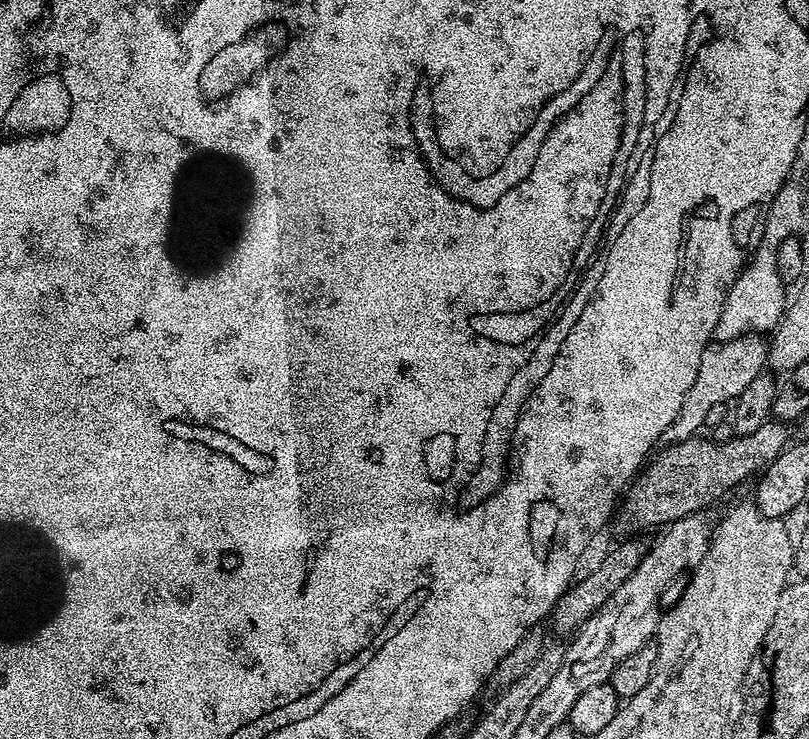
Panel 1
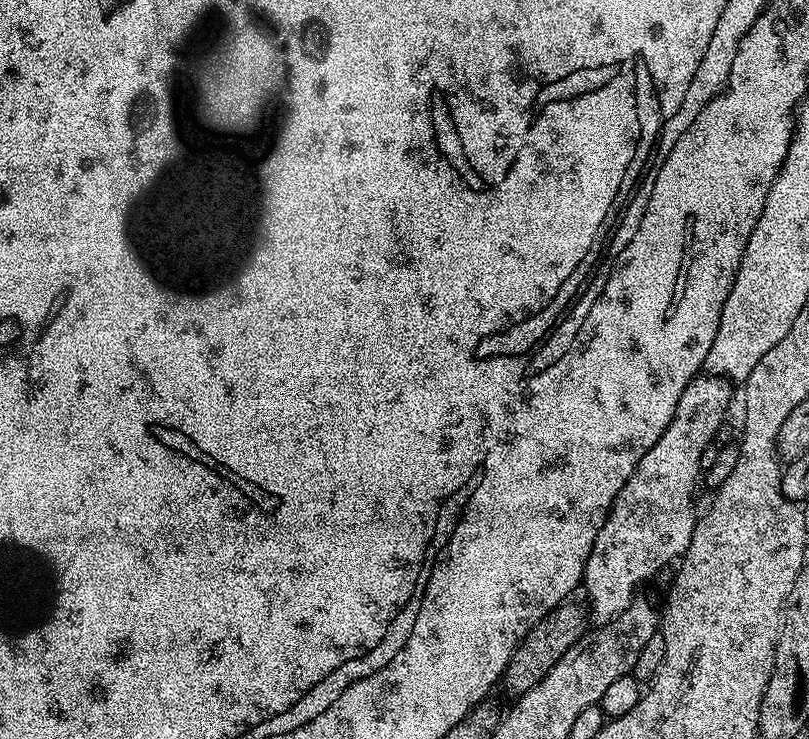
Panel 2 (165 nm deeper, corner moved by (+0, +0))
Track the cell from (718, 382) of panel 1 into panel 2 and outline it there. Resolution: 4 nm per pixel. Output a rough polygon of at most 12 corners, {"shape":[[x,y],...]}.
{"shape":[[701,374],[594,538],[597,625],[690,546],[733,385]]}

